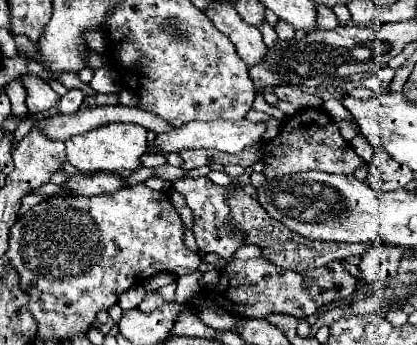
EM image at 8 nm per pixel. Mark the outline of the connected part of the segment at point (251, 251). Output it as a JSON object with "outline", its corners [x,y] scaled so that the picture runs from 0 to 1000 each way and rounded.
{"outline":[[[585,710],[566,728],[566,751],[604,751],[604,745],[619,745],[619,739],[633,739],[633,722],[619,716],[619,710]]]}

